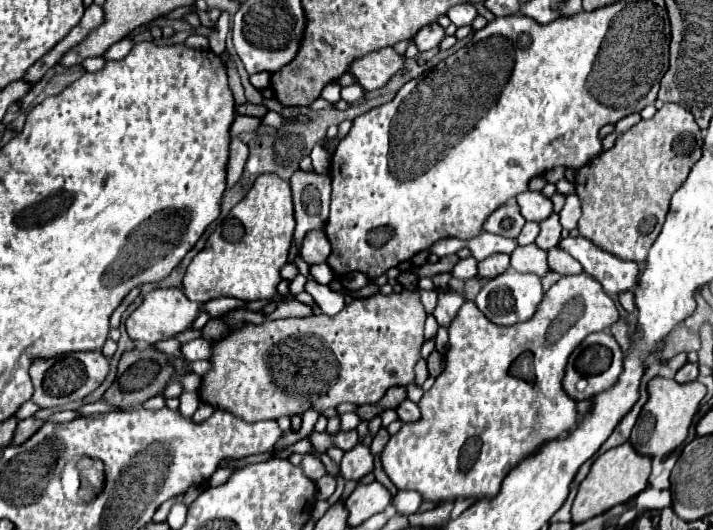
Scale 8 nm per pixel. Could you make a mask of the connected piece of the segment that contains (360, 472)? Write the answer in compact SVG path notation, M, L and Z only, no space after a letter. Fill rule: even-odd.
M360 443L354 449L346 451L344 459L340 463L340 473L342 473L342 477L346 481L350 481L350 479L360 481L372 469L374 469L374 457L372 457L370 449L364 447L364 445L360 445Z

